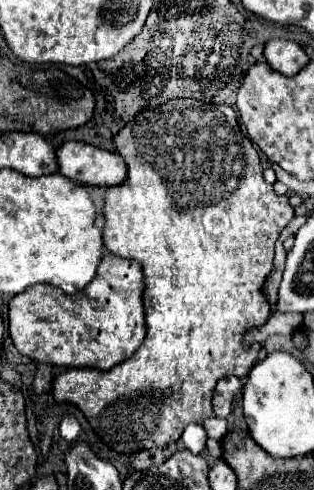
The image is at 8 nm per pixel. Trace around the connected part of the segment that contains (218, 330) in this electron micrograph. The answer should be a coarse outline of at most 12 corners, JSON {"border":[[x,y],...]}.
{"border":[[229,105],[113,137],[105,247],[147,337],[67,369],[119,453],[175,443],[243,379],[295,217]]}

